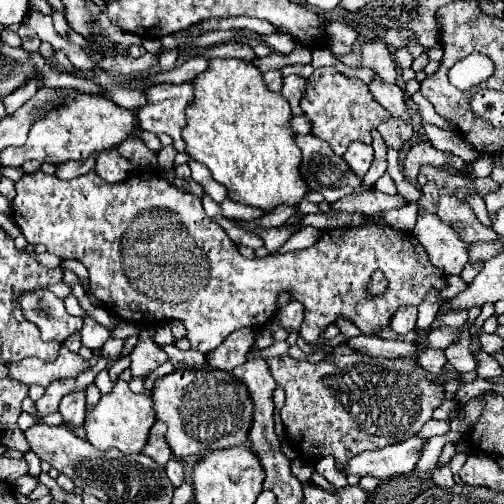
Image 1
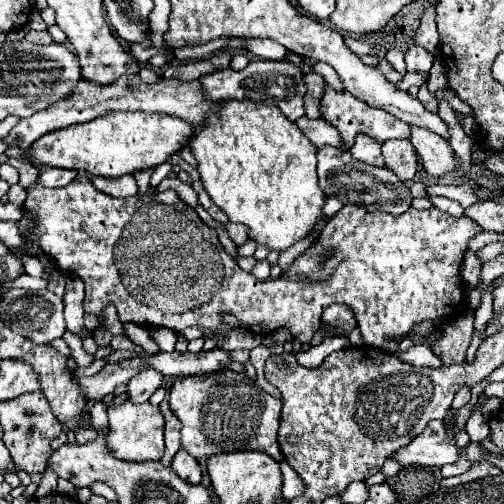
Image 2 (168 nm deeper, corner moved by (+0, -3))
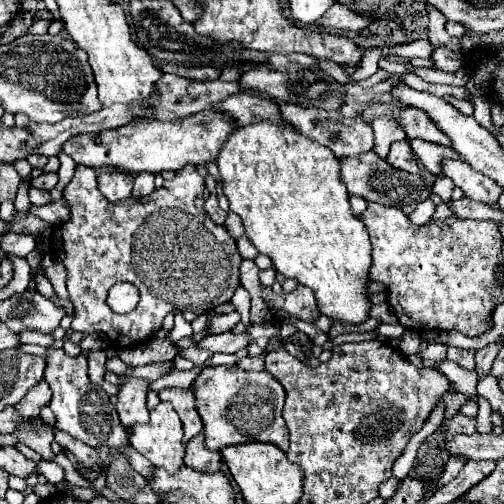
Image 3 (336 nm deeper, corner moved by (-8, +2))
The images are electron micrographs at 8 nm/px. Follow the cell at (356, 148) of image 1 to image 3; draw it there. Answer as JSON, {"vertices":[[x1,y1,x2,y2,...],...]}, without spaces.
{"vertices":[[380,116,372,122,374,134,376,134,376,146,374,152,380,158,386,158,388,148,392,142,396,140,406,140,406,132,404,128,400,128,400,124,396,124,396,120,392,120,392,116]]}

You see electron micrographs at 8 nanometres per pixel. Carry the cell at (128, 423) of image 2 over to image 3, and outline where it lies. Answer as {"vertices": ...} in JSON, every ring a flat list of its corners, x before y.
{"vertices":[[160,402,150,412,148,424,136,424,130,432,130,442,136,452,148,458,156,468,178,472,184,466,186,446,182,442,184,430,176,410,168,402]]}

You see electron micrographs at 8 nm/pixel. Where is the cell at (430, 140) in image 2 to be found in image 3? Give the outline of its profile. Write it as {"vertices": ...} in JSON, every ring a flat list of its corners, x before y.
{"vertices":[[446,160,444,162,444,174,454,180,458,188,462,188,464,196,482,204,494,206,502,194,502,188,490,180,488,176,476,172,470,168,470,164,460,160]]}

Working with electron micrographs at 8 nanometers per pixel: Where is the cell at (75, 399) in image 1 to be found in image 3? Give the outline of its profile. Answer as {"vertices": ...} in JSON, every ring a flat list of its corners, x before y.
{"vertices":[[224,332,224,334,212,334,204,338,202,342,198,342,198,348,206,348,210,352,238,352,240,348,246,348,248,344,250,344,248,334]]}

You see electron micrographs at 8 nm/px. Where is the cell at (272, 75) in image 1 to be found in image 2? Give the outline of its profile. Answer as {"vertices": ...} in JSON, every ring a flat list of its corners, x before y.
{"vertices":[[252,61,246,69,242,71,234,71,234,69,222,69,222,71,214,71,210,75,200,77,200,87,202,87,202,95,206,99,254,99,254,101,266,101,266,103,274,103,280,107,280,111,290,119,296,121,298,117,304,115,304,103,302,103,302,95,306,91,304,81,302,81,302,71,300,67,292,65,290,61]]}

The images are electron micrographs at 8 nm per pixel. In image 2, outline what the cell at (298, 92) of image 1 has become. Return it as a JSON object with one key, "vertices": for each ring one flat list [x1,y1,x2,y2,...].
{"vertices":[[306,73,304,75,304,83,308,85,306,95,304,95,304,111,308,117,320,117,318,115,318,105,320,105,320,97,324,93,324,79,316,73]]}

